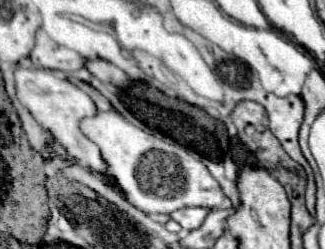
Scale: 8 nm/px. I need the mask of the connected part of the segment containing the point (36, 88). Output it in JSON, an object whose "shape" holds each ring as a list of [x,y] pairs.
{"shape":[[[18,68],[16,70],[16,96],[22,102],[22,106],[28,108],[28,112],[40,124],[40,128],[44,132],[48,132],[66,150],[66,154],[78,162],[78,166],[82,166],[84,170],[88,170],[90,174],[94,174],[96,178],[100,178],[104,182],[110,180],[110,178],[106,178],[108,166],[100,154],[100,148],[92,140],[88,140],[78,128],[82,118],[94,116],[98,112],[94,100],[84,90],[74,86],[66,78],[56,78],[50,70]]]}

